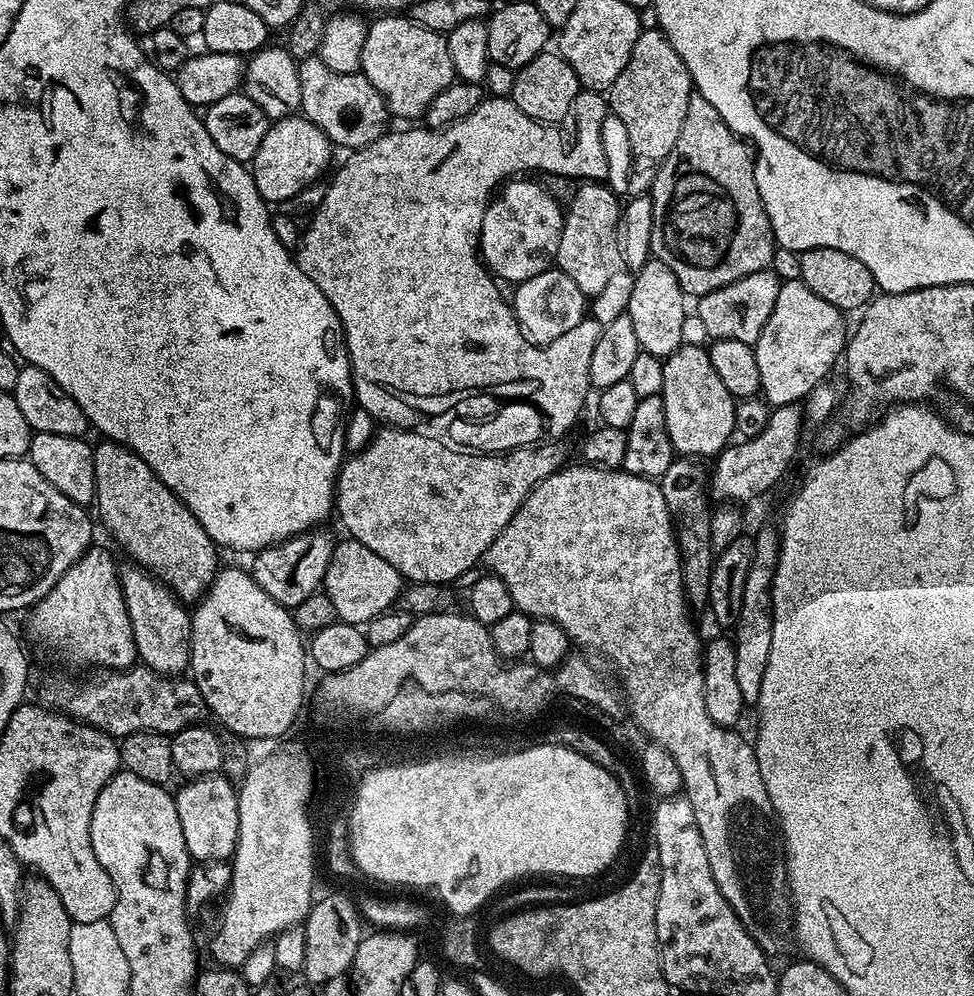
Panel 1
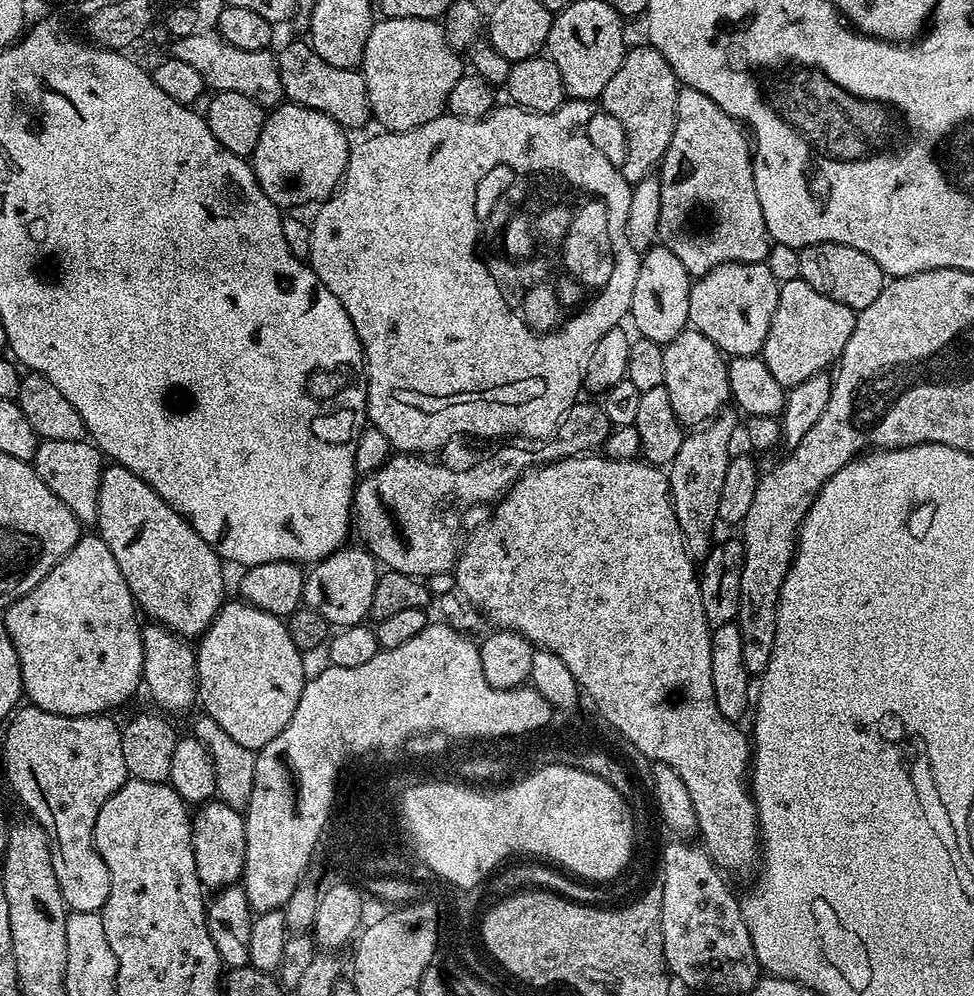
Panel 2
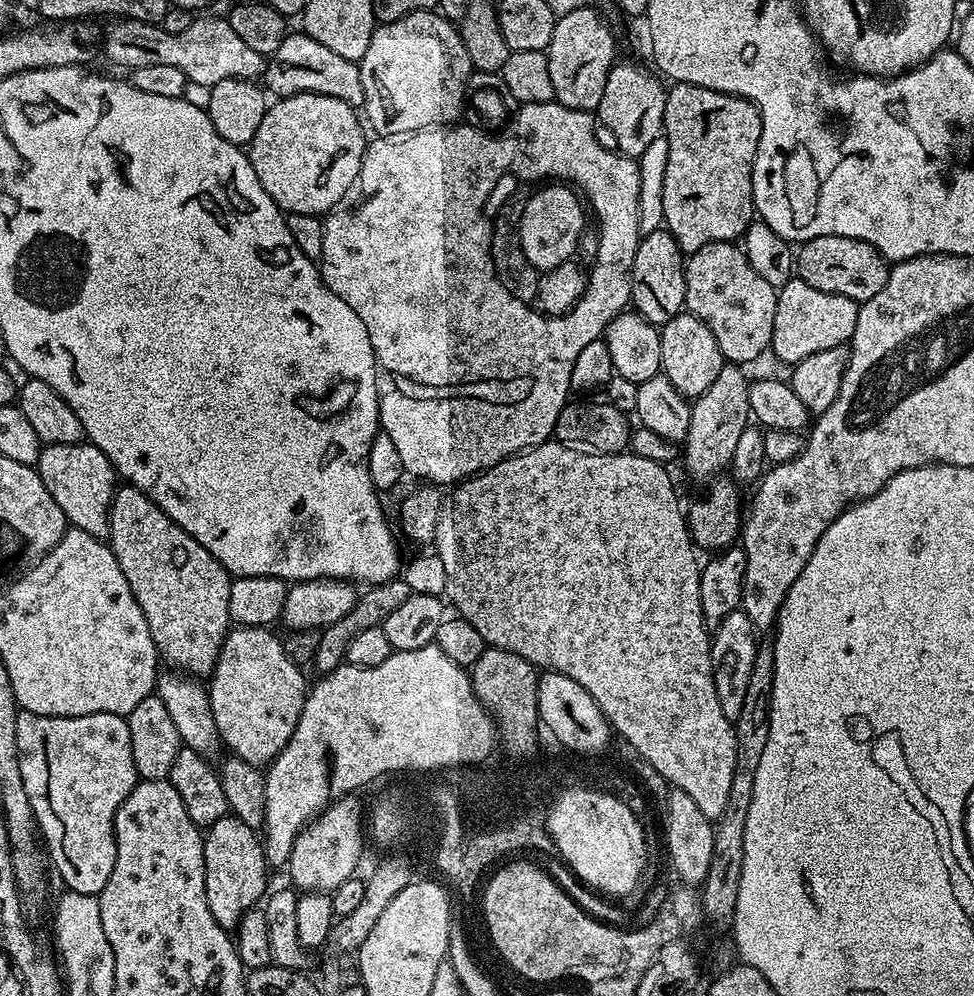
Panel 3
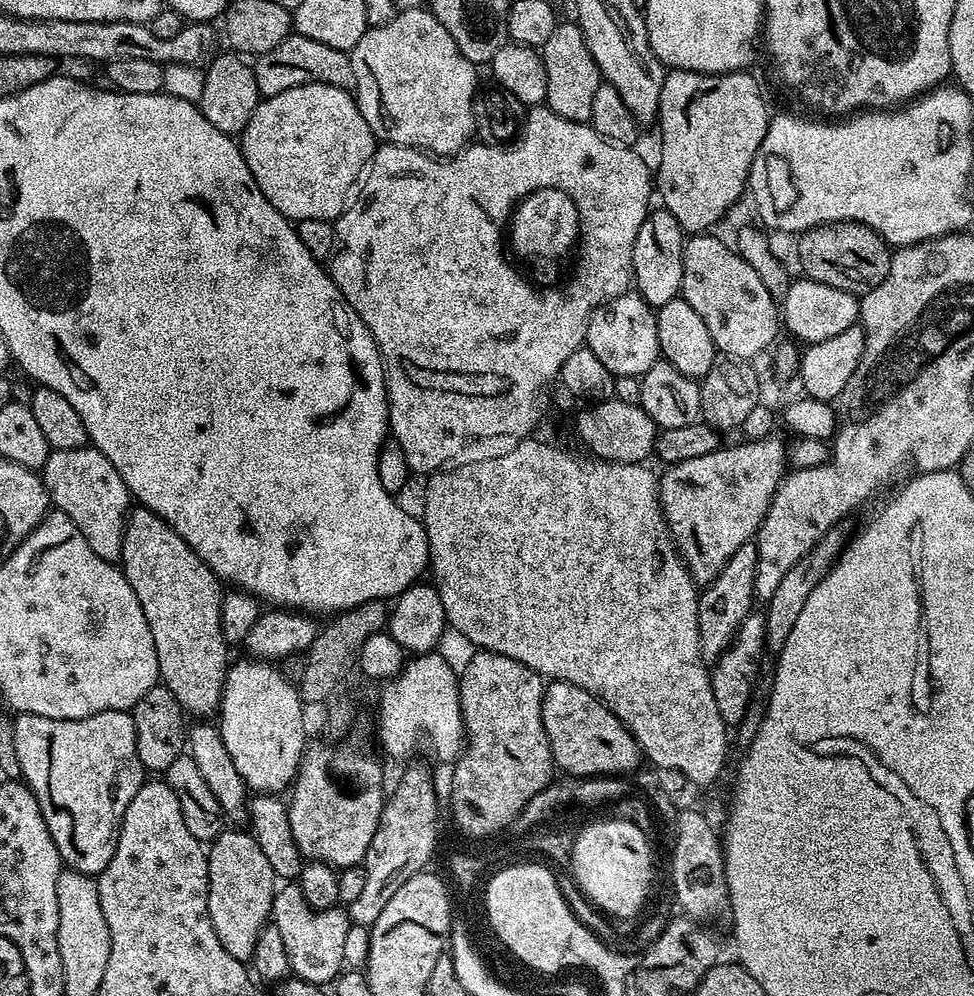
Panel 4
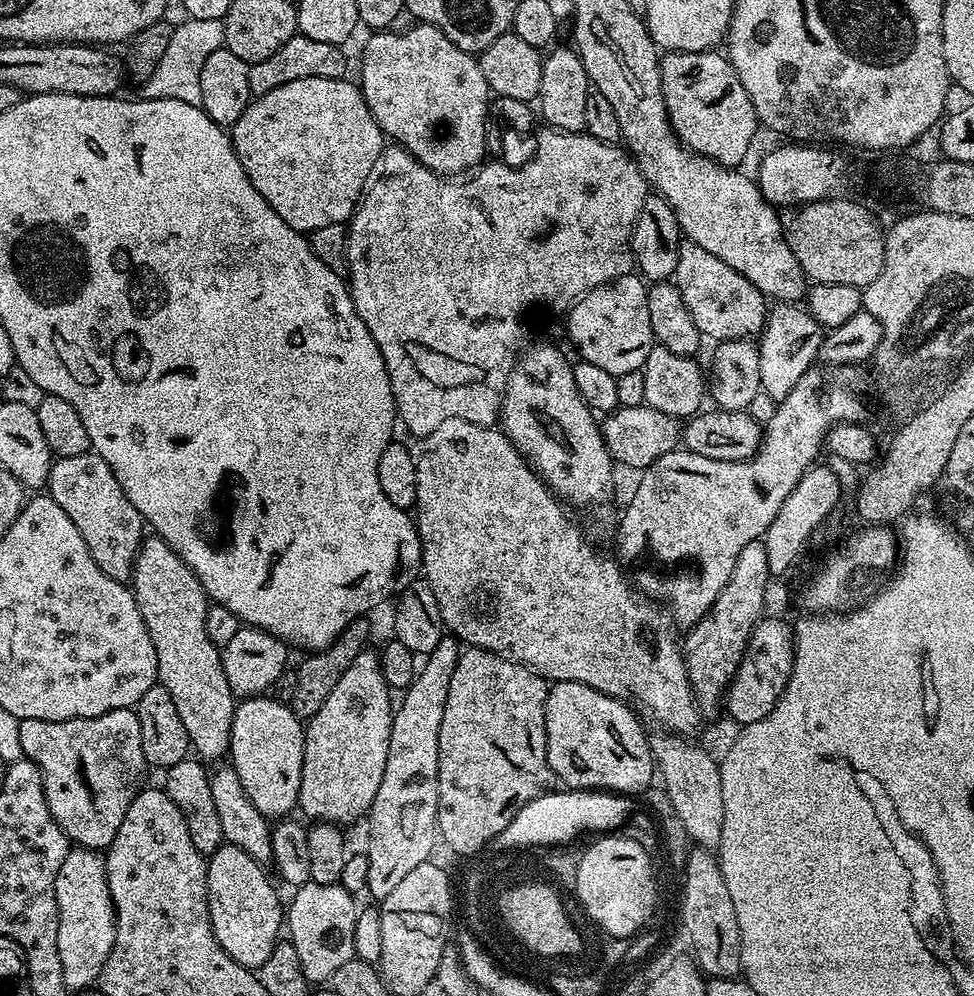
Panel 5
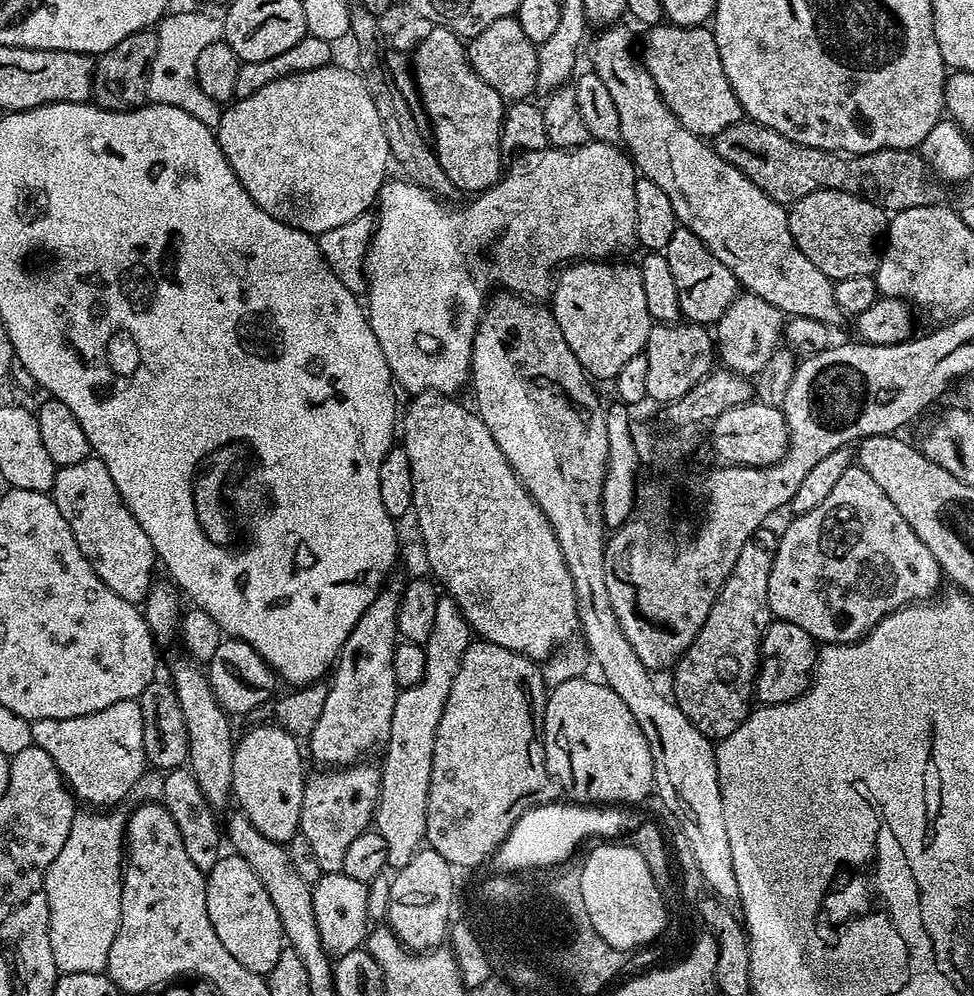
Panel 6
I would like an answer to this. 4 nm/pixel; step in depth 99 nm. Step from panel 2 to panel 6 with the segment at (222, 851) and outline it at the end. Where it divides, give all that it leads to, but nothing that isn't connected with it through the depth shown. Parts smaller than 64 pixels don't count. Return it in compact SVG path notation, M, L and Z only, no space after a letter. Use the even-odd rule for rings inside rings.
M235 854L221 855L214 870L206 874L206 914L210 914L210 926L214 926L214 934L218 934L222 946L226 946L226 951L242 962L246 970L254 970L254 974L263 977L274 970L286 947L282 918L278 918L278 910L274 910L266 886L262 886L258 874L250 870L250 862Z

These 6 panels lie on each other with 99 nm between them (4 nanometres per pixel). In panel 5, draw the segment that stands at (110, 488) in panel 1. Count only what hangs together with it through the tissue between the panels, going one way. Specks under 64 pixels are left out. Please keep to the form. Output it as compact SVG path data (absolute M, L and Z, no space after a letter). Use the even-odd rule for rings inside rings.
M148 534L140 542L130 587L138 602L138 614L142 614L146 630L150 630L154 654L158 654L156 679L174 698L191 751L204 762L223 756L225 759L229 755L228 743L232 741L238 697L230 690L230 682L226 682L220 649L206 634L210 601L202 582L161 536Z

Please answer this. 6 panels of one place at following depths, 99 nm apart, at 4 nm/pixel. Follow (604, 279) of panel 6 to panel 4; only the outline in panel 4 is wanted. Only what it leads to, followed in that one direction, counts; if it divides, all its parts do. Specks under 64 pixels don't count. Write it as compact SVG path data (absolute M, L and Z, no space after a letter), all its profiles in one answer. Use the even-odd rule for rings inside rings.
M635 290L626 291L614 298L610 306L597 308L588 319L584 339L586 347L594 352L594 357L615 377L642 377L646 370L650 370L650 366L656 364L660 356L656 313Z

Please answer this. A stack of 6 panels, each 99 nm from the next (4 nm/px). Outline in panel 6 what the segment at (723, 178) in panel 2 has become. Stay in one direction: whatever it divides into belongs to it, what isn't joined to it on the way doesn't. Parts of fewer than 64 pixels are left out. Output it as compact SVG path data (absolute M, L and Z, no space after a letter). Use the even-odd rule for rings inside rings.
M653 24L644 36L642 63L666 106L686 130L701 138L715 138L726 126L742 119L740 103L722 70L711 27L683 28L681 24Z

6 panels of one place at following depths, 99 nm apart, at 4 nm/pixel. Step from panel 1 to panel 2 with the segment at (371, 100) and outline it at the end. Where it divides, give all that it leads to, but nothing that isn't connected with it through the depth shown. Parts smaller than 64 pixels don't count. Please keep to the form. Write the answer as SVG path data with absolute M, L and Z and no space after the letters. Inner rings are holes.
M303 43L288 44L276 56L278 74L282 78L285 97L291 103L325 112L326 115L332 116L334 122L338 122L345 130L362 127L367 120L370 120L368 91L363 72L355 68L330 66L330 62L318 58L311 43Z

